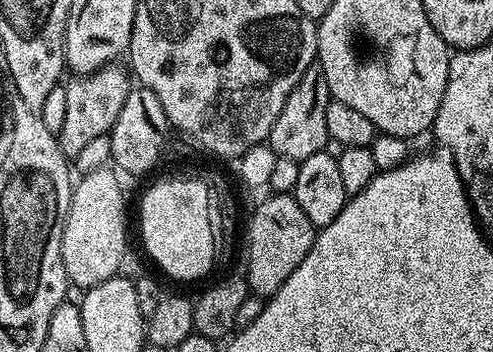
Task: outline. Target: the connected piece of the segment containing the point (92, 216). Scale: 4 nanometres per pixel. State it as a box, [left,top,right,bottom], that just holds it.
[61,168,127,291]

